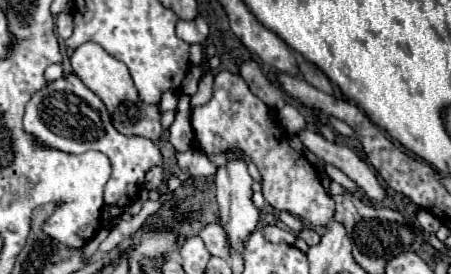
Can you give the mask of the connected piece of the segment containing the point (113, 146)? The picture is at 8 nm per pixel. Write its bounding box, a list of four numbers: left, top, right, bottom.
[24,73,162,207]

